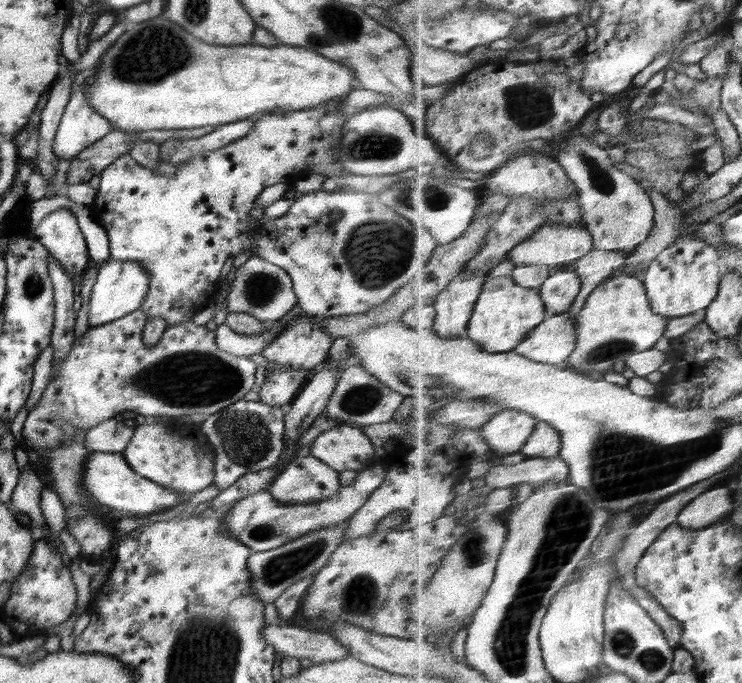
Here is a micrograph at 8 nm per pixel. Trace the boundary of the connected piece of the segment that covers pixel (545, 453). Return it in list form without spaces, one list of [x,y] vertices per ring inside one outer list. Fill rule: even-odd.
[[[540,421],[538,429],[528,440],[522,452],[527,458],[552,458],[560,455],[562,450],[562,433],[546,421]]]

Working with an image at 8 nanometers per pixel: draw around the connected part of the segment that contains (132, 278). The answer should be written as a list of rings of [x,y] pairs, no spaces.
[[[110,259],[98,266],[98,278],[88,300],[88,328],[96,328],[135,312],[146,299],[148,274],[136,262]]]

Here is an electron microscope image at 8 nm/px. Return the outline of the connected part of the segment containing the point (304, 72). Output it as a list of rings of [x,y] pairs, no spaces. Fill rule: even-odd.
[[[160,16],[136,23],[122,33],[100,58],[98,68],[86,86],[86,95],[92,107],[110,121],[113,130],[138,132],[200,128],[255,118],[264,113],[307,110],[340,100],[352,92],[352,84],[356,82],[354,74],[350,67],[314,50],[280,42],[271,48],[254,42],[237,46],[208,44]]]

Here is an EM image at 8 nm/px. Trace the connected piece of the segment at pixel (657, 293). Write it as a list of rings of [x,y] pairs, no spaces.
[[[682,235],[679,240],[654,260],[654,263],[645,273],[643,282],[647,285],[648,296],[652,302],[653,310],[656,313],[670,318],[680,318],[690,316],[699,311],[707,311],[715,304],[723,279],[726,276],[722,252],[717,246],[708,244],[706,240],[701,240],[696,235]]]

